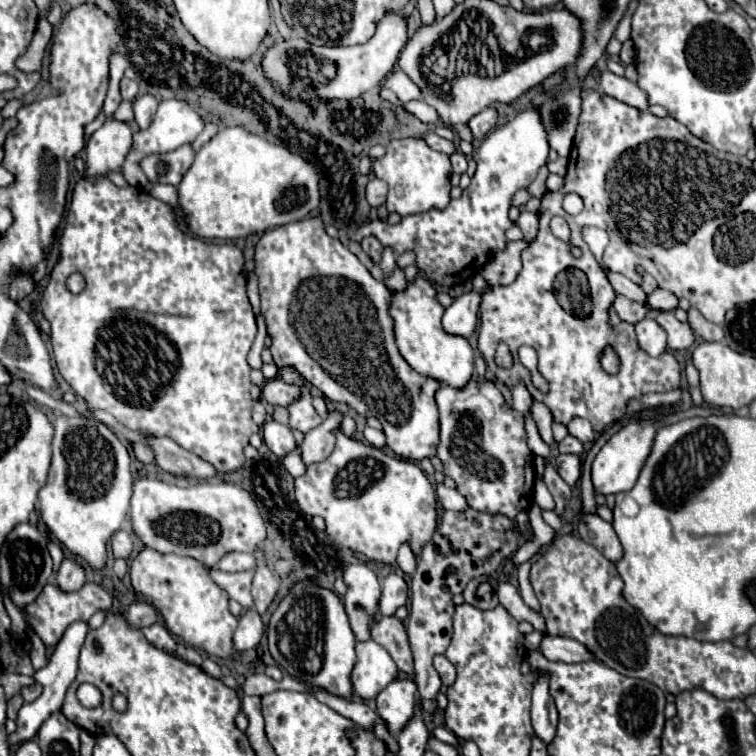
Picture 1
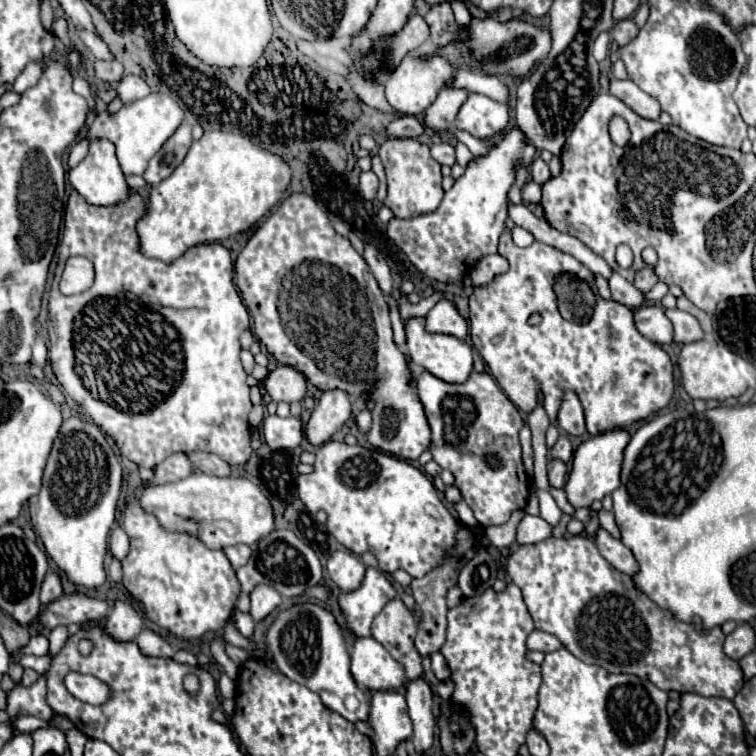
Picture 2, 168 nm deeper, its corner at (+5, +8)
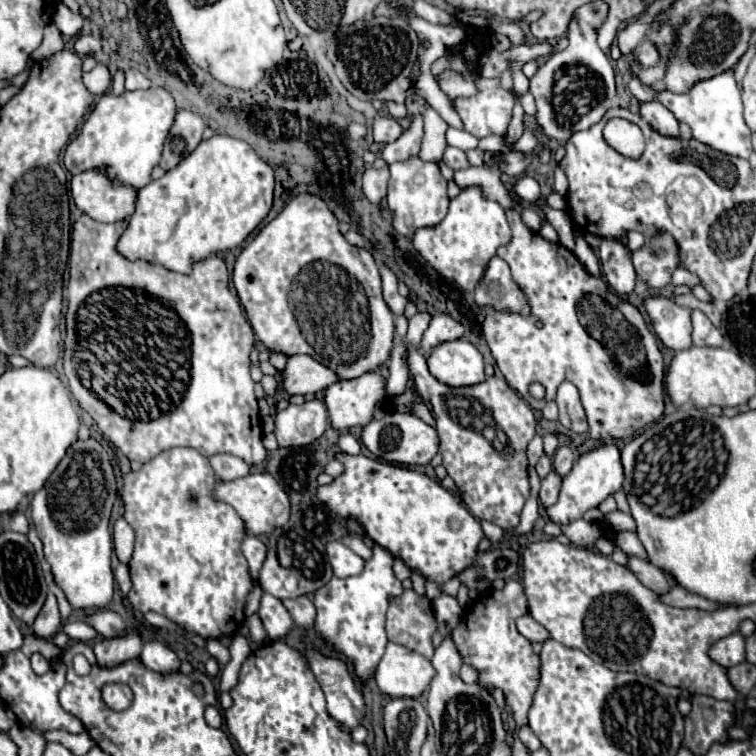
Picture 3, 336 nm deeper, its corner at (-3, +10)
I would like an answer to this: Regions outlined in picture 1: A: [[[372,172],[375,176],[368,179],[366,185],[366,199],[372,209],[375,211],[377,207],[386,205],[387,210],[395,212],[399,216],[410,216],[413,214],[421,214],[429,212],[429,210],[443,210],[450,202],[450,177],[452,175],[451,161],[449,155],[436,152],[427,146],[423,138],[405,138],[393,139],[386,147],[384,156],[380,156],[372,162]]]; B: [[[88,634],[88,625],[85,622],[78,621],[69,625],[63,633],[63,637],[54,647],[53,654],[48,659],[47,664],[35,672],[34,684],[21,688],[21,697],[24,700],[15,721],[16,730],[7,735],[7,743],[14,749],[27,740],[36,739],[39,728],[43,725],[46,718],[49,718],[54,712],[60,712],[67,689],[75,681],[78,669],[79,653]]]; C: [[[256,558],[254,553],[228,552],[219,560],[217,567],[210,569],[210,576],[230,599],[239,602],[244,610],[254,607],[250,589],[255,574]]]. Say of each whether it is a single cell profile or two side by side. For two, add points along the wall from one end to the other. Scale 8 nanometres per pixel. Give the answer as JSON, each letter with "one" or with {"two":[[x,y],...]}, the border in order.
{"A":{"two":[[375,177],[382,179],[387,185],[386,204]]},"B":{"two":[[35,682],[41,686],[42,691],[33,701],[24,703]]},"C":{"two":[[215,568],[228,572],[253,569]]}}

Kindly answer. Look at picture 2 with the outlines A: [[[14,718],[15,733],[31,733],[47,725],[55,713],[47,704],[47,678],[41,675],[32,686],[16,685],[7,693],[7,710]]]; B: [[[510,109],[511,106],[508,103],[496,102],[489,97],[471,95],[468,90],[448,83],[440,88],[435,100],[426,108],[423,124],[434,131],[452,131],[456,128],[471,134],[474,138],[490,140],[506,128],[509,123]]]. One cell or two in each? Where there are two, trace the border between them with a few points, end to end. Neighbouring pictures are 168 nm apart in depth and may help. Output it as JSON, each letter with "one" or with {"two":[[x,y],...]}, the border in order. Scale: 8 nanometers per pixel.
{"A":{"two":[[14,718],[30,714],[46,721]]},"B":{"two":[[471,95],[461,104],[454,119],[454,127]]}}

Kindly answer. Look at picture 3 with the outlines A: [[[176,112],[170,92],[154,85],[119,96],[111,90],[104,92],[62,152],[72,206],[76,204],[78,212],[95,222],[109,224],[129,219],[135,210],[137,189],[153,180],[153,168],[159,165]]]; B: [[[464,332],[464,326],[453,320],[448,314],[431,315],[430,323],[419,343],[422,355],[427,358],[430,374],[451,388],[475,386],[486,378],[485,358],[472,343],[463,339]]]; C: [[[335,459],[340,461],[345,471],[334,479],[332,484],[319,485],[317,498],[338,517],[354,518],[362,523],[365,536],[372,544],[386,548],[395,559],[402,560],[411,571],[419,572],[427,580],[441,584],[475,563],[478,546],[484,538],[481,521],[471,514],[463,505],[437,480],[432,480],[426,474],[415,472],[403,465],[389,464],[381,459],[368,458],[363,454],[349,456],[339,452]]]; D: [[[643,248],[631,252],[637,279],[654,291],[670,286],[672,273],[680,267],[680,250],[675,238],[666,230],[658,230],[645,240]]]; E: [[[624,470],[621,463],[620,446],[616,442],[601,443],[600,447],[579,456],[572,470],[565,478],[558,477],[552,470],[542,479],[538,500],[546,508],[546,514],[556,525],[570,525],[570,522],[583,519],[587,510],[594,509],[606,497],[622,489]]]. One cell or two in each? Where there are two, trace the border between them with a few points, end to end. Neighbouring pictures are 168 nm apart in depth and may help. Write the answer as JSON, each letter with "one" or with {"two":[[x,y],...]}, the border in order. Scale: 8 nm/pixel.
{"A":{"two":[[69,176],[89,169],[100,168],[113,184],[129,185],[136,189]]},"B":{"two":[[462,337],[443,341],[429,354],[427,359]]},"C":"one","D":"one","E":{"two":[[562,478],[556,501],[546,508]]}}

